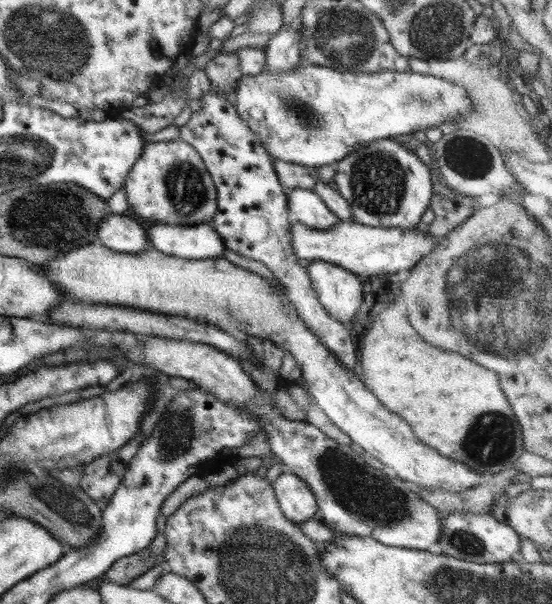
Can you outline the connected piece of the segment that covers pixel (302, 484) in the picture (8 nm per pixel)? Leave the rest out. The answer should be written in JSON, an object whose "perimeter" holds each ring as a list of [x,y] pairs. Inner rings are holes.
{"perimeter":[[[284,471],[272,483],[281,512],[290,521],[300,524],[318,517],[318,504],[308,484],[296,474]]]}

